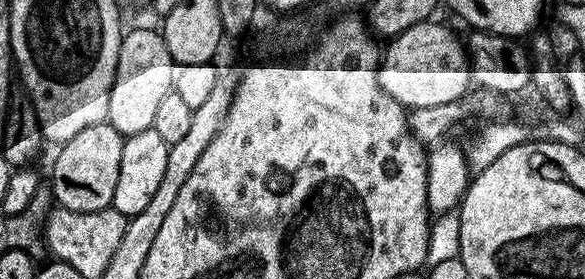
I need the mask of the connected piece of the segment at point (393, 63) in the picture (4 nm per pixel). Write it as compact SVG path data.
M434 23L414 24L393 37L389 41L390 49L387 52L385 49L380 64L384 90L410 110L461 100L472 88L472 64L467 49L464 44L462 49L452 29Z

